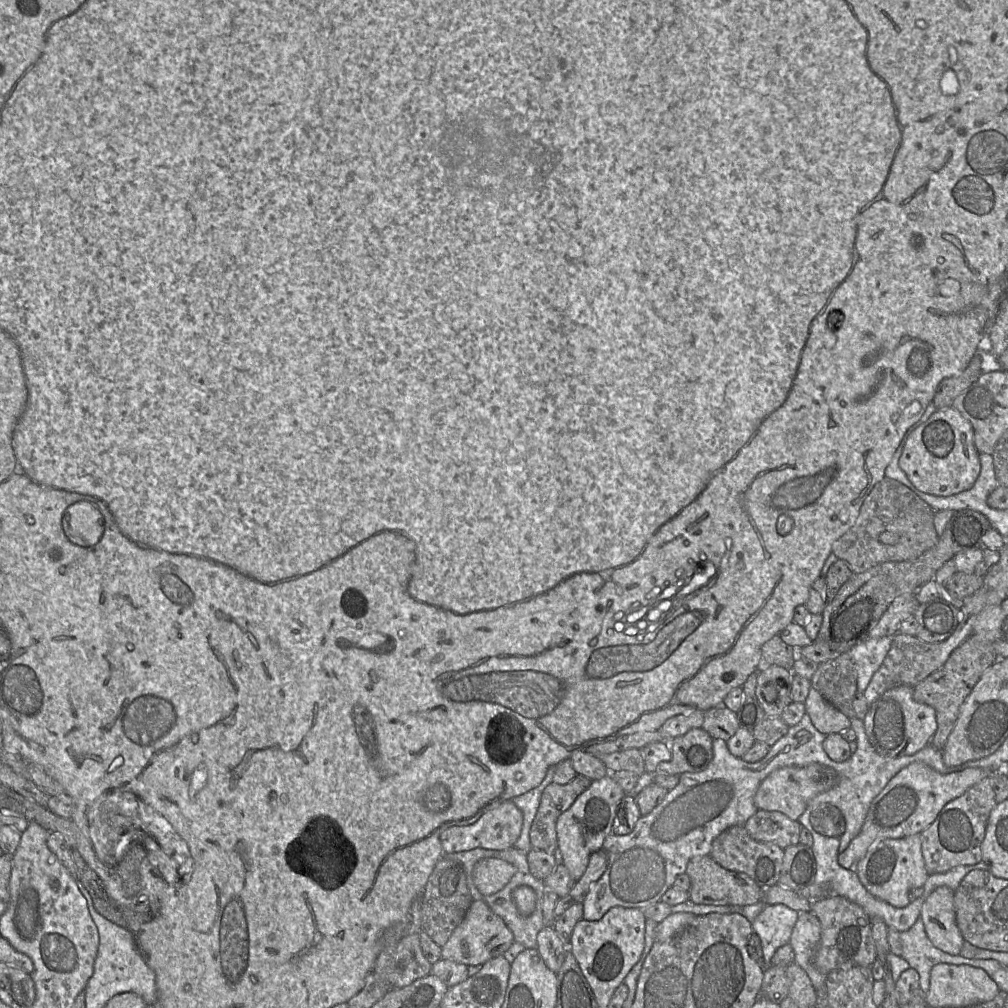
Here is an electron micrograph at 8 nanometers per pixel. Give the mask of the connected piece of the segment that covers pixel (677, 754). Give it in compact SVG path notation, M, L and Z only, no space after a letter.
M702 727L669 741L672 757L658 764L654 774L678 775L705 770L713 759L713 738Z

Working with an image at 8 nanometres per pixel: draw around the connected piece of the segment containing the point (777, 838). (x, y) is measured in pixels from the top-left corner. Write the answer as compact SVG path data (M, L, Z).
M757 810L744 827L754 840L771 842L782 849L799 843L801 824L778 811Z

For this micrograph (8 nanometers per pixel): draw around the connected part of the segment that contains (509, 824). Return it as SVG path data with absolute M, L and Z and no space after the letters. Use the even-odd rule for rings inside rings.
M508 800L485 812L473 824L452 826L445 829L440 835L440 840L445 853L467 851L474 848L506 850L512 848L519 838L522 824L522 811L513 803L513 801Z

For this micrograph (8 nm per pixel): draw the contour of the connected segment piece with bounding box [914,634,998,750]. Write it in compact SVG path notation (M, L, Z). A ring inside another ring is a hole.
M972 634L950 654L941 669L914 687L914 699L936 711L937 729L930 742L935 748L943 750L957 722L961 706L982 674L997 660L998 656L991 644L984 638Z

